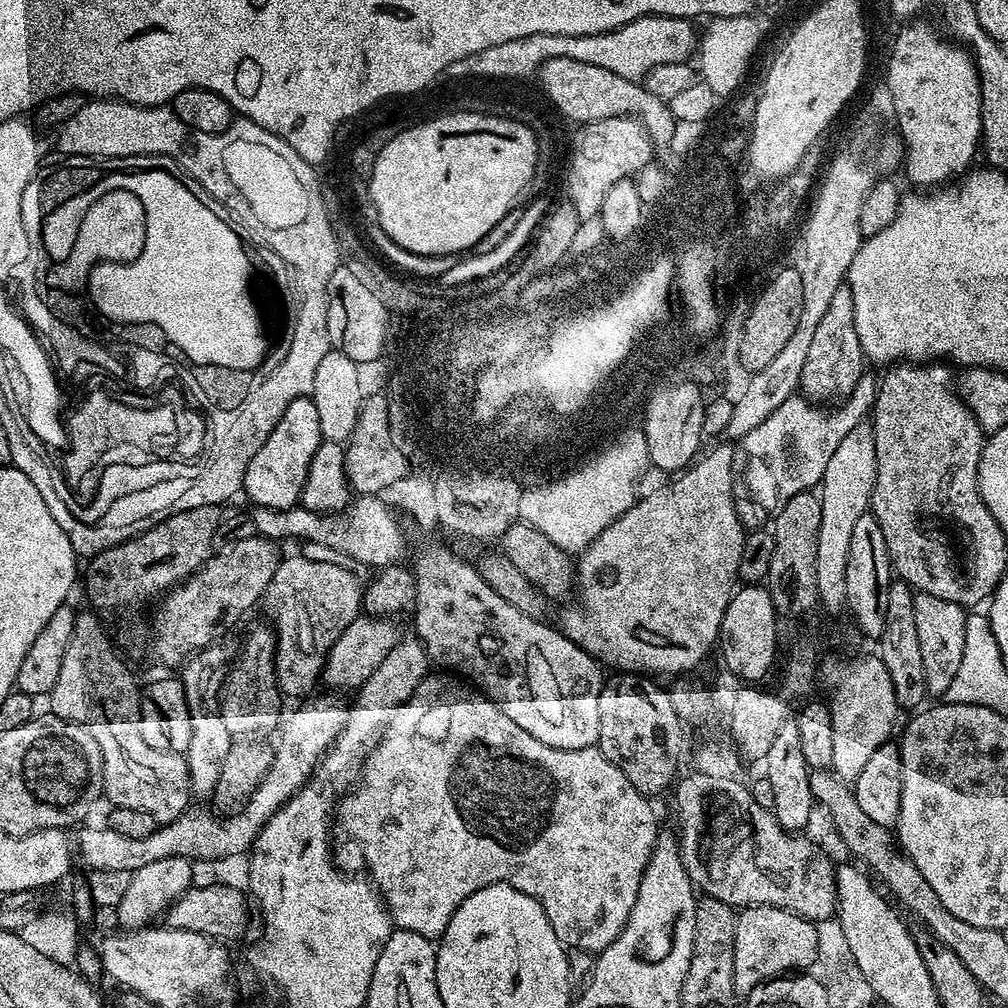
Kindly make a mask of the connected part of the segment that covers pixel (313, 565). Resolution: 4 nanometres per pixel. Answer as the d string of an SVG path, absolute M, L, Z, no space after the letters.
M299 554L293 556L285 555L280 561L278 570L274 574L274 578L270 582L266 593L266 605L270 611L276 615L276 624L274 623L274 631L276 633L276 682L280 685L281 693L285 697L288 696L304 696L312 687L317 683L318 685L322 680L322 673L324 665L328 663L328 651L334 646L334 642L338 642L338 638L342 634L342 630L346 630L346 626L350 626L350 622L354 622L356 616L361 615L362 612L362 580L355 576L348 568L343 568L343 563L337 562L331 564L330 562L314 562L310 558Z

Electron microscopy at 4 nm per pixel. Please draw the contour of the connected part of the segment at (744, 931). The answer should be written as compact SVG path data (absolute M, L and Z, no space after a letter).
M765 904L745 908L736 917L736 937L734 938L734 990L737 997L747 998L758 985L797 970L808 970L817 963L818 930L811 920L802 918L785 908L771 908Z

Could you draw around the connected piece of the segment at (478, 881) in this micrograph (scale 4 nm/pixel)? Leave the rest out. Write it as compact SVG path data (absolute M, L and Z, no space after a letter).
M429 675L416 687L405 704L396 707L379 742L372 747L372 752L364 760L364 767L361 768L358 783L355 785L356 793L353 796L345 795L339 801L339 831L341 828L350 839L356 840L361 854L364 855L364 864L368 867L367 875L378 889L396 928L405 928L429 938L439 938L443 936L450 918L454 918L454 910L458 910L458 906L462 906L462 902L466 902L470 894L491 884L509 884L511 888L517 888L527 896L534 897L544 907L544 913L550 918L550 926L554 926L554 934L558 934L565 949L581 948L593 954L603 952L626 926L638 898L638 886L642 882L646 862L650 862L650 854L654 850L658 827L656 828L656 812L652 809L653 801L642 795L630 782L630 778L626 778L620 765L602 755L599 747L562 750L546 746L546 742L538 742L538 738L526 734L526 730L522 730L522 726L518 726L514 718L506 718L500 705L483 691L448 676Z

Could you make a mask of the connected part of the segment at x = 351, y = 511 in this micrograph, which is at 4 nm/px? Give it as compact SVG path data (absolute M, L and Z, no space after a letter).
M360 496L341 512L315 512L303 506L294 508L253 507L251 519L256 521L256 531L267 540L285 542L293 536L296 542L330 546L341 557L349 556L360 564L369 564L379 570L403 561L404 532L396 521L397 513L383 504L378 496Z

